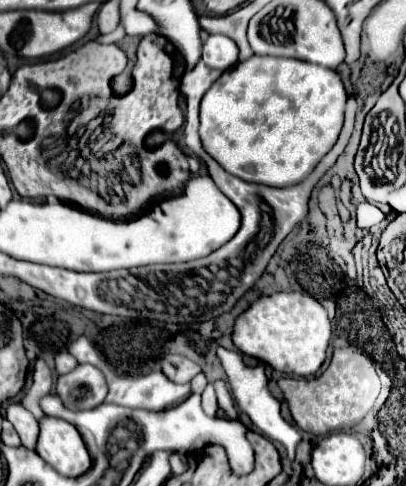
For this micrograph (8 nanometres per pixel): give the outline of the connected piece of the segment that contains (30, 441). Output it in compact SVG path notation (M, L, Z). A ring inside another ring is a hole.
M9 403L7 411L5 411L5 417L17 429L17 433L21 437L21 443L29 449L35 449L35 441L37 441L37 435L39 435L39 425L37 425L37 419L33 417L33 413L27 411L21 403Z

